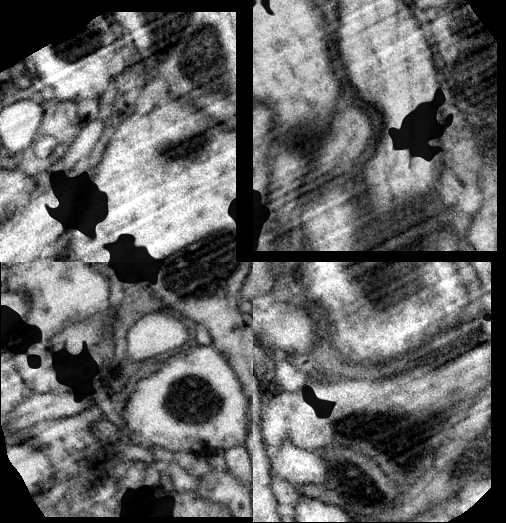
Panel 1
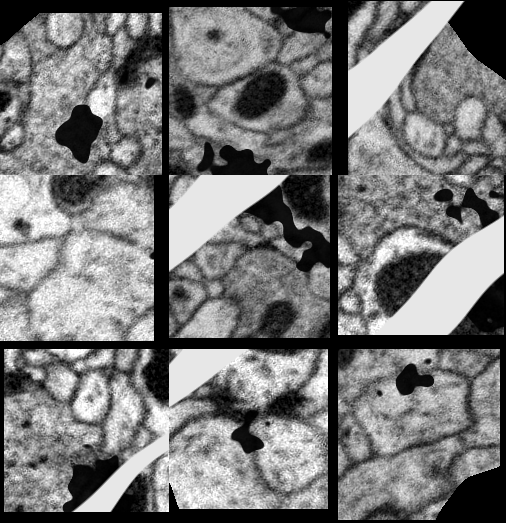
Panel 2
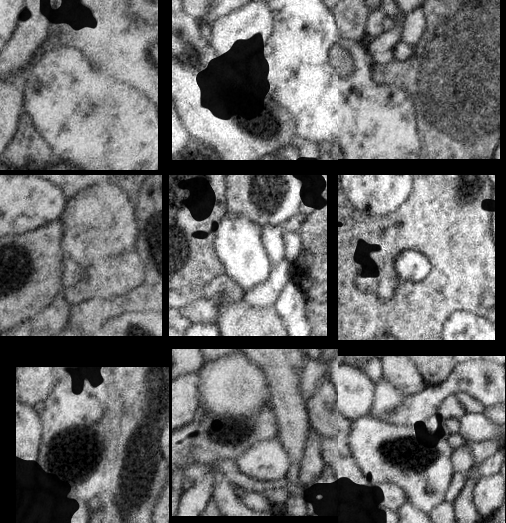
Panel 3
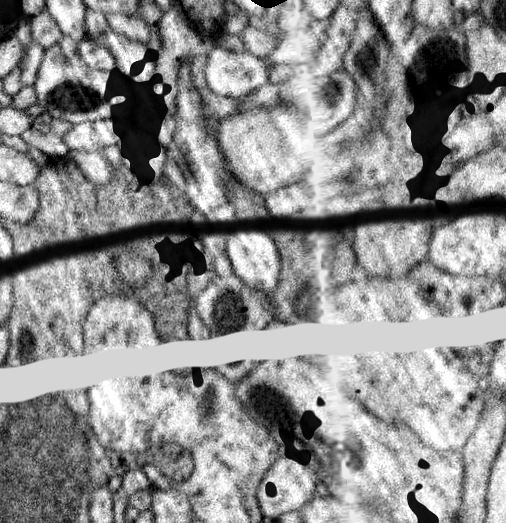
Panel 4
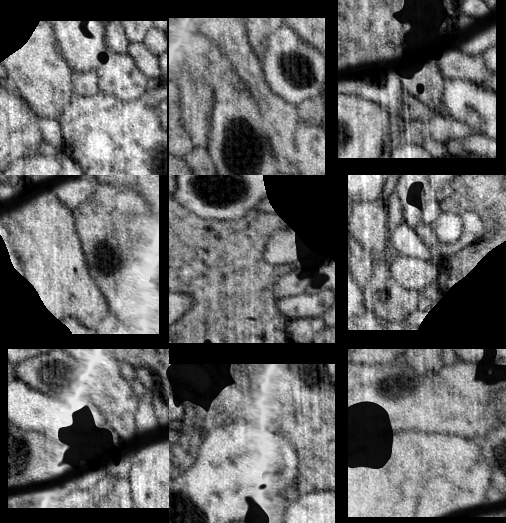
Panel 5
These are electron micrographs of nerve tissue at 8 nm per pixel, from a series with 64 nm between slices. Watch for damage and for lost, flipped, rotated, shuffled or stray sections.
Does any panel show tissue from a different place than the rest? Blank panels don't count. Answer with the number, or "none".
1

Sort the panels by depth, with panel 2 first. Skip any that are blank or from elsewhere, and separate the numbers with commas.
2, 5, 4, 3

